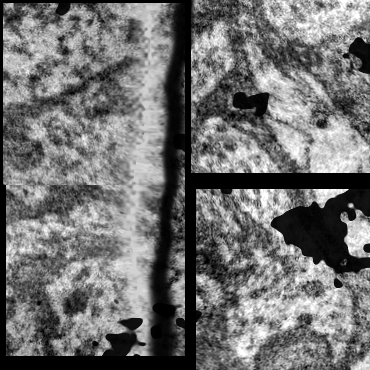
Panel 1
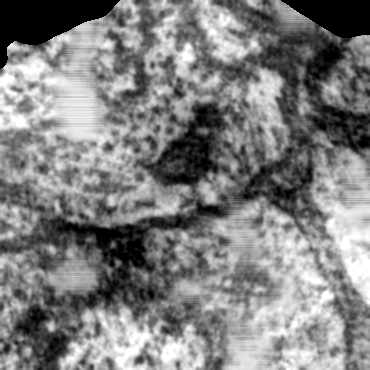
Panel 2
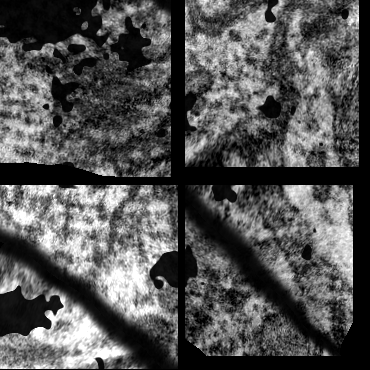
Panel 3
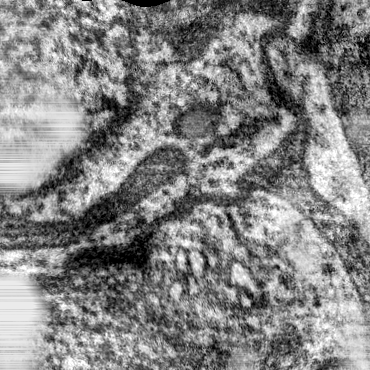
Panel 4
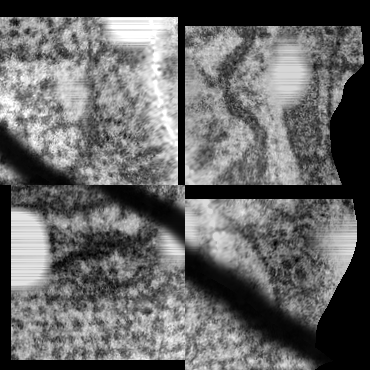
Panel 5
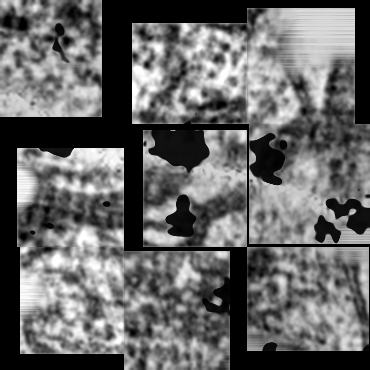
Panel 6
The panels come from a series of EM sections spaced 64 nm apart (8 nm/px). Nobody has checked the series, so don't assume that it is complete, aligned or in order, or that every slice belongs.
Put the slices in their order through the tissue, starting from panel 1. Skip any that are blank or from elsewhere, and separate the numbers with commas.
1, 2, 3, 4, 5, 6

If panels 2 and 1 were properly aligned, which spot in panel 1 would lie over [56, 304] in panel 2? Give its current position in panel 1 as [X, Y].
[77, 266]

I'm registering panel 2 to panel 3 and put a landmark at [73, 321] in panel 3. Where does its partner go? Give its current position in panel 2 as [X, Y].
[69, 180]

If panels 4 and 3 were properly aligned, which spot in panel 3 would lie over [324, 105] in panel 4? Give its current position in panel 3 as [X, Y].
[328, 87]

